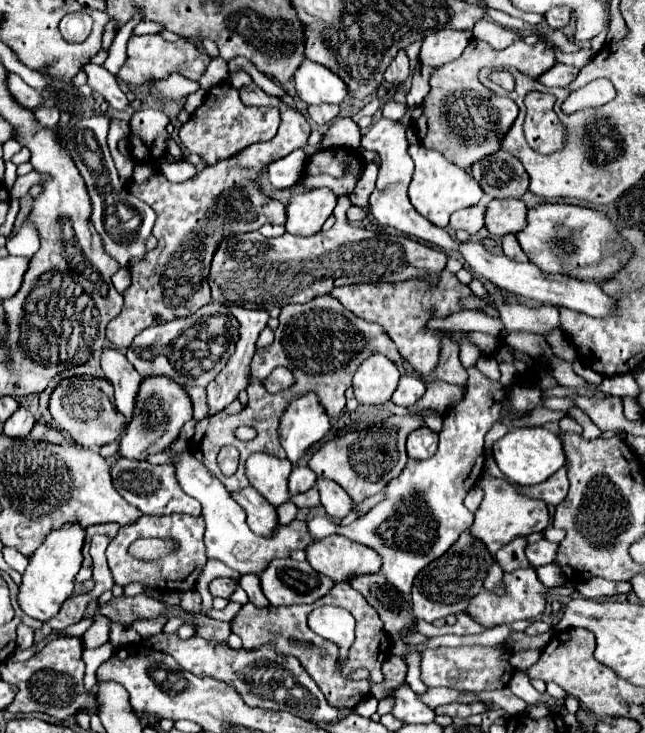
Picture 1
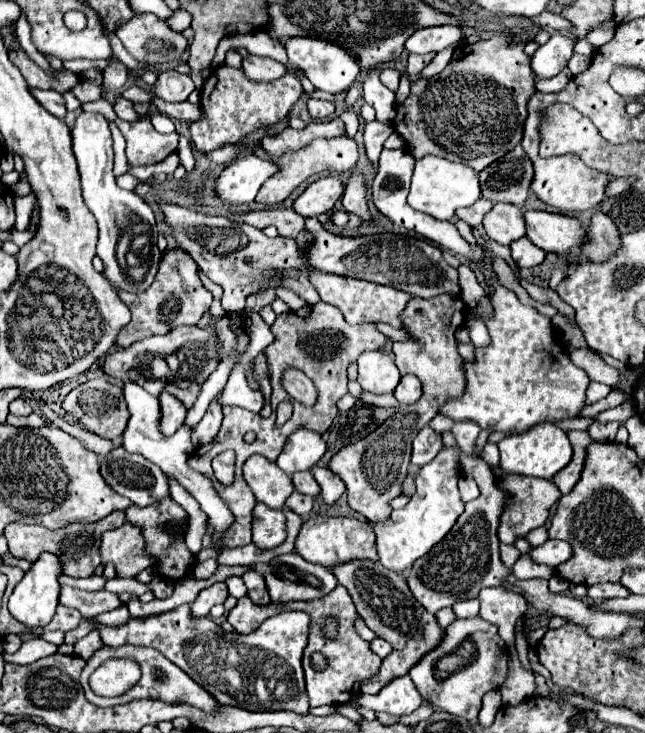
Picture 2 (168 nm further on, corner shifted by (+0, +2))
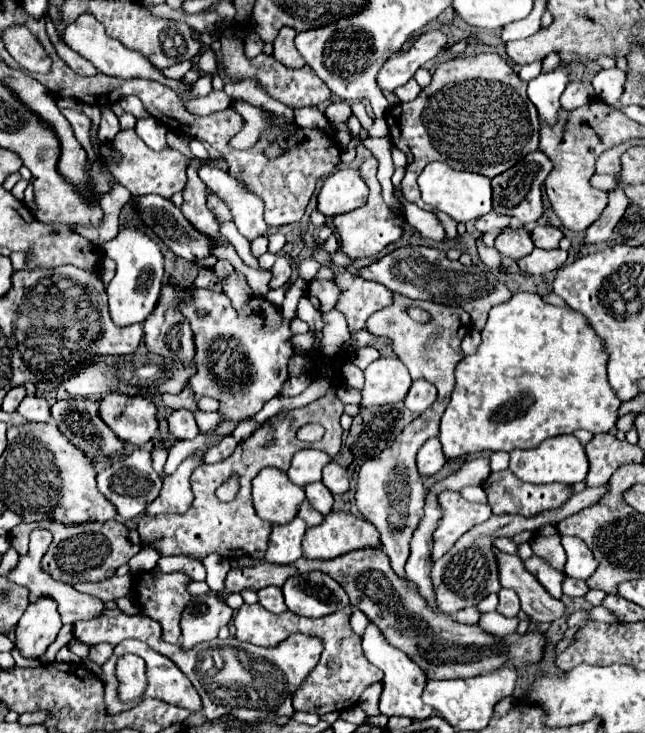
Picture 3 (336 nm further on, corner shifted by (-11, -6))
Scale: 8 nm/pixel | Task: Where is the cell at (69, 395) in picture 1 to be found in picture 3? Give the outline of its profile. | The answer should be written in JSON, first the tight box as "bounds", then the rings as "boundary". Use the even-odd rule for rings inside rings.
{"bounds":[99,392,157,446],"boundary":[[[109,392],[99,400],[99,418],[119,436],[119,440],[133,446],[143,446],[153,440],[157,422],[157,410],[149,398],[123,396]]]}

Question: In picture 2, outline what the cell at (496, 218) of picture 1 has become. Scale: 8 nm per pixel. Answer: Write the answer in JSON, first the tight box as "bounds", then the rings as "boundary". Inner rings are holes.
{"bounds":[484,204,524,244],"boundary":[[[494,204],[484,216],[486,234],[498,244],[512,244],[524,236],[524,214],[514,204]]]}

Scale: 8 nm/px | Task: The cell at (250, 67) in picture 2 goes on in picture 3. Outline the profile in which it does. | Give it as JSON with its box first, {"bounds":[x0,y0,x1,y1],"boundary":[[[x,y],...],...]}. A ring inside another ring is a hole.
{"bounds":[273,28,305,68],"boundary":[[[281,28],[279,36],[273,42],[273,56],[275,60],[279,60],[283,66],[287,68],[303,68],[305,60],[301,58],[301,54],[297,52],[293,40],[295,40],[295,30],[291,28]]]}

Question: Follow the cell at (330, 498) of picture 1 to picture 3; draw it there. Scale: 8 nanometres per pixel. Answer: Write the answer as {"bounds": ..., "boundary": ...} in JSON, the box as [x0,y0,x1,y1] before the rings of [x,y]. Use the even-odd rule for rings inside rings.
{"bounds":[323,462,349,494],"boundary":[[[331,462],[323,468],[323,484],[331,494],[345,494],[349,490],[349,474],[337,462]]]}

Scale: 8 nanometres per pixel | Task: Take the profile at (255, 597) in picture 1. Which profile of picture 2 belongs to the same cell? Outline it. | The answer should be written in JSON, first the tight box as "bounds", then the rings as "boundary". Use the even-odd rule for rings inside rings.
{"bounds":[242,570,270,604],"boundary":[[[250,570],[248,574],[242,576],[242,580],[244,580],[246,588],[248,588],[248,596],[250,596],[252,602],[256,602],[256,604],[270,604],[270,596],[268,596],[262,572]]]}

